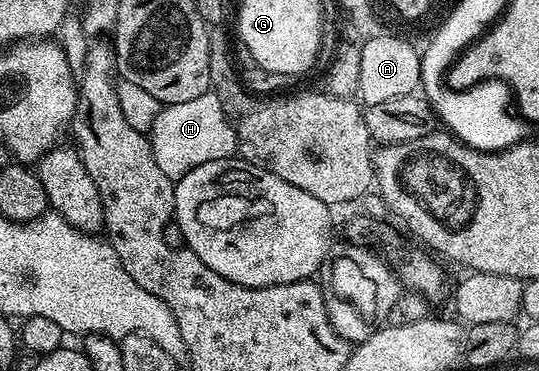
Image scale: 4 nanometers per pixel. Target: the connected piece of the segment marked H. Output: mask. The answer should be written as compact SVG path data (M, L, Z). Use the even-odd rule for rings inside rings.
M207 91L194 100L187 100L182 104L163 106L154 121L153 128L149 131L151 147L154 150L154 159L164 172L173 180L178 180L187 175L195 167L199 167L209 160L219 160L232 157L238 149L238 133L234 123L227 117L221 108L221 102L212 91Z

